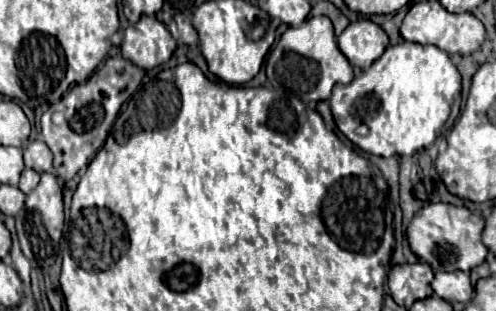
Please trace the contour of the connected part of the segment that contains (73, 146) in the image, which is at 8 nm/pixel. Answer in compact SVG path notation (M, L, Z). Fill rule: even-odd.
M115 56L105 60L89 80L83 84L77 84L73 90L69 90L61 102L53 108L49 108L41 118L41 134L49 150L53 152L53 168L55 176L63 182L71 180L81 168L85 168L97 150L103 146L119 110L121 104L127 102L133 92L139 88L141 78L145 76L145 70L135 66L133 62ZM59 114L59 120L55 118Z

